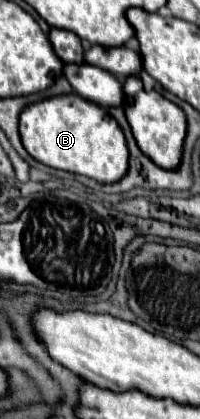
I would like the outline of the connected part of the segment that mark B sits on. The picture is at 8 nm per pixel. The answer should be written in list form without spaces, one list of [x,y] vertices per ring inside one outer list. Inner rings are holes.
[[[76,93],[28,105],[20,117],[20,133],[26,151],[48,167],[88,175],[100,183],[116,183],[128,171],[130,153],[118,121],[108,113],[108,109],[84,101]]]

